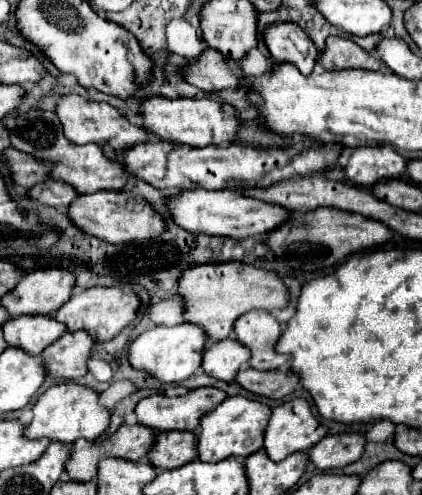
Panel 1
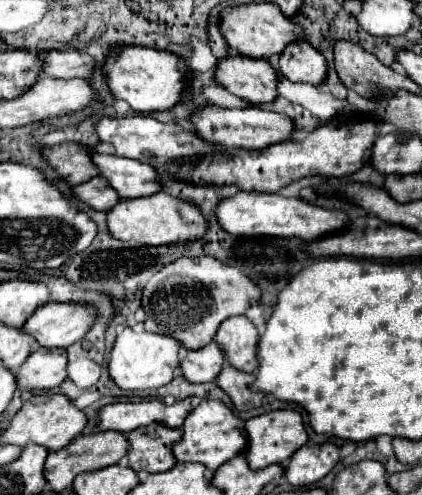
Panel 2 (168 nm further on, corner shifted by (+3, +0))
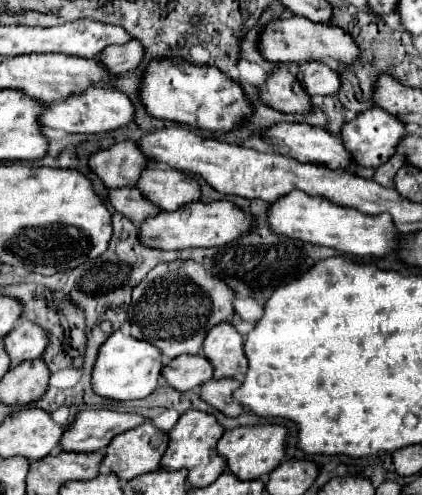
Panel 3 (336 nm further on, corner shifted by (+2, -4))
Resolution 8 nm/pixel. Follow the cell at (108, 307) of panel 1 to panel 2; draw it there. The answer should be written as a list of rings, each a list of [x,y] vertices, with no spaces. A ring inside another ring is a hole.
[[[46,303],[42,309],[36,309],[34,315],[24,323],[24,331],[34,335],[42,347],[70,347],[76,341],[82,341],[86,333],[96,323],[98,309],[86,303]]]

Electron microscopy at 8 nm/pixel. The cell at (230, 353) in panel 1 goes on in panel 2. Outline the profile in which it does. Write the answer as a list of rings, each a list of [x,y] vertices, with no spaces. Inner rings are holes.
[[[212,341],[210,345],[206,345],[202,349],[188,351],[180,363],[180,369],[188,381],[208,383],[218,377],[218,373],[224,367],[224,361],[226,361],[226,357],[222,355],[218,343]]]

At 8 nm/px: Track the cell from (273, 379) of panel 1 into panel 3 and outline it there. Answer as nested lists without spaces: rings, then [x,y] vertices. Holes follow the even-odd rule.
[[[211,379],[201,385],[201,397],[227,417],[237,417],[243,413],[243,407],[233,399],[233,391],[237,387],[239,381],[235,379]]]

